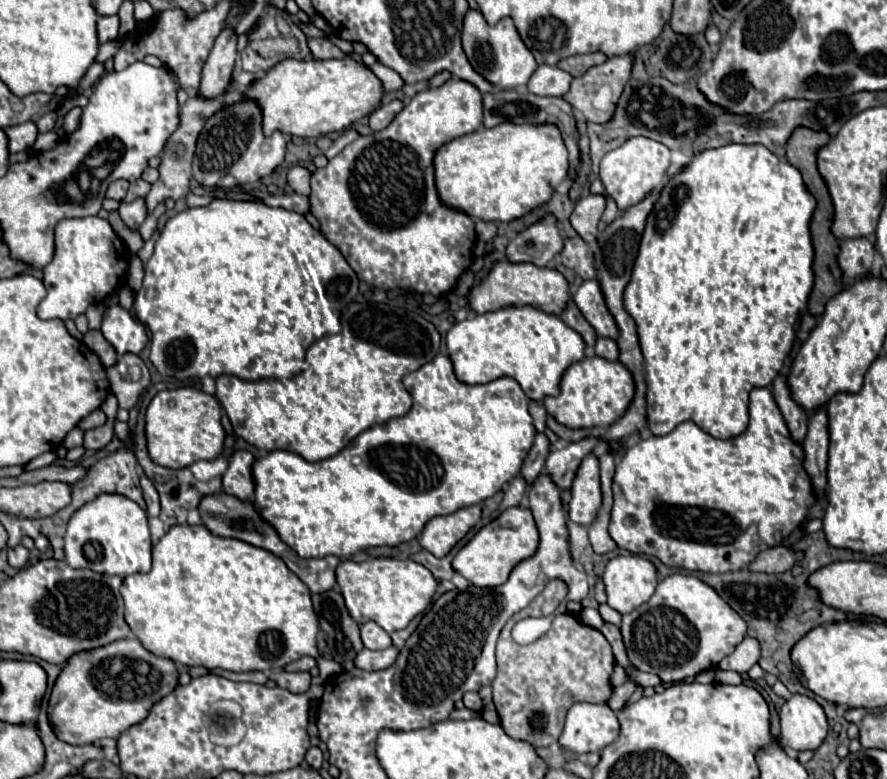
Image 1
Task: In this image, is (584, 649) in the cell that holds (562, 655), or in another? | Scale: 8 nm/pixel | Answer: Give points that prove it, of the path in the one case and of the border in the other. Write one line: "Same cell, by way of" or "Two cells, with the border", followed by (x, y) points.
Same cell, by way of (580, 657)

